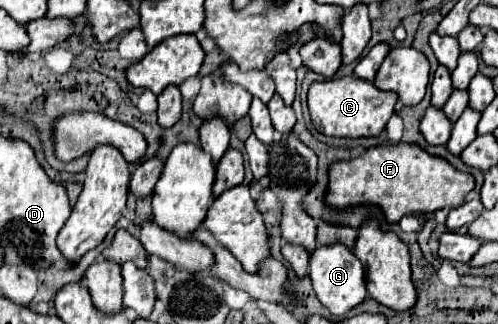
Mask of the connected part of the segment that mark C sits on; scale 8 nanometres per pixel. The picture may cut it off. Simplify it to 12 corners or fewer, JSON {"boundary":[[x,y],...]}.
{"boundary":[[356,75],[314,81],[308,109],[332,137],[374,137],[398,95]]}

